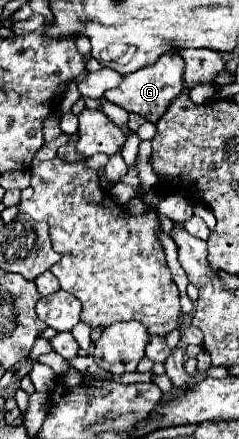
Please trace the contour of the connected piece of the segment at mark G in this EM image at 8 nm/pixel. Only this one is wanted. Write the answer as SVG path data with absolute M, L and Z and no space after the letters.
M167 51L163 53L163 57L159 57L159 61L155 65L149 65L147 69L139 69L139 73L131 73L131 75L123 75L123 81L117 89L105 91L103 97L115 105L119 105L121 109L129 111L129 113L137 113L141 117L145 117L151 123L157 123L161 119L161 115L167 111L169 103L181 93L183 89L183 59L179 55L179 51Z

